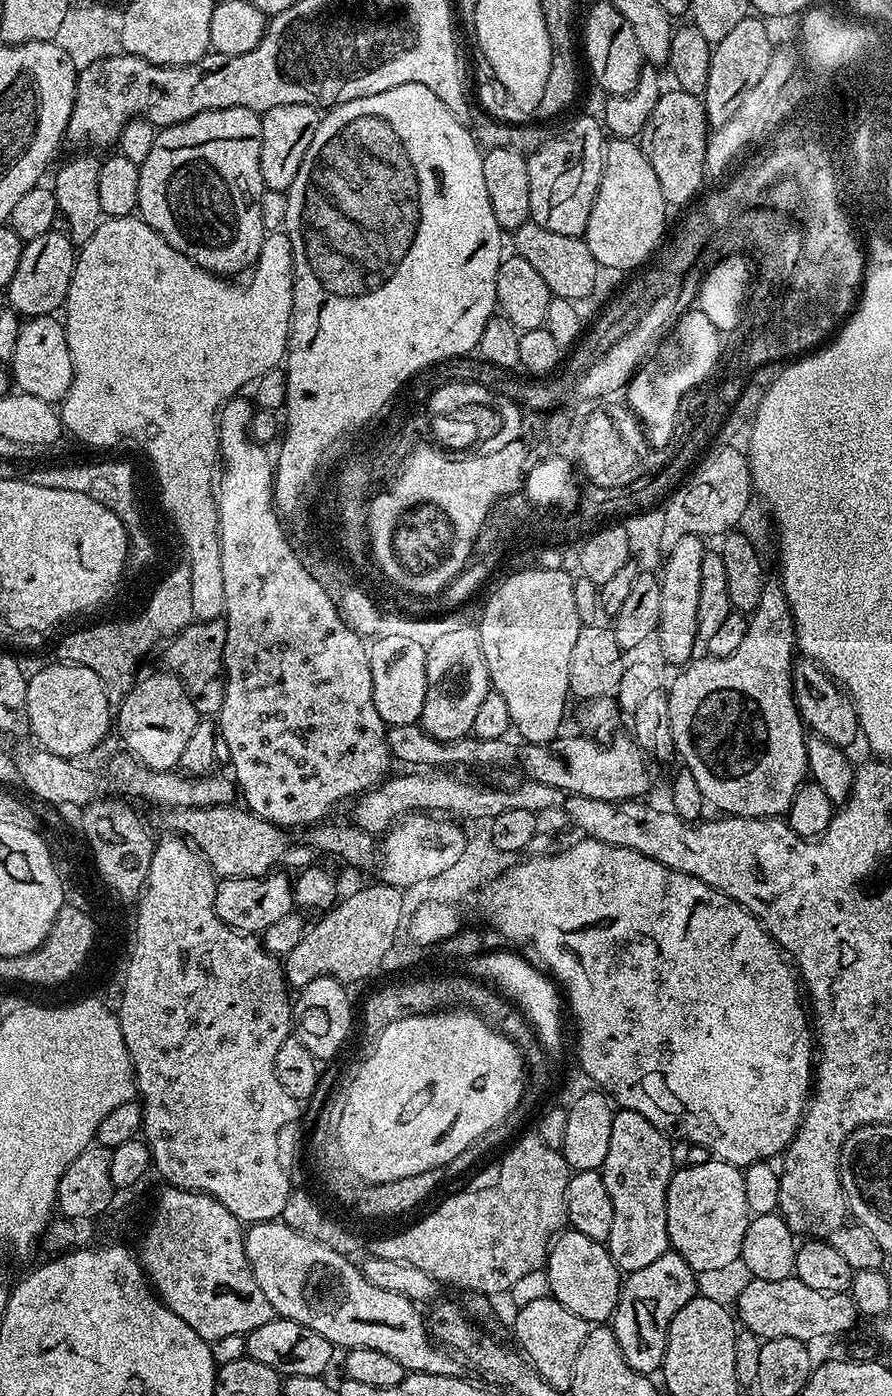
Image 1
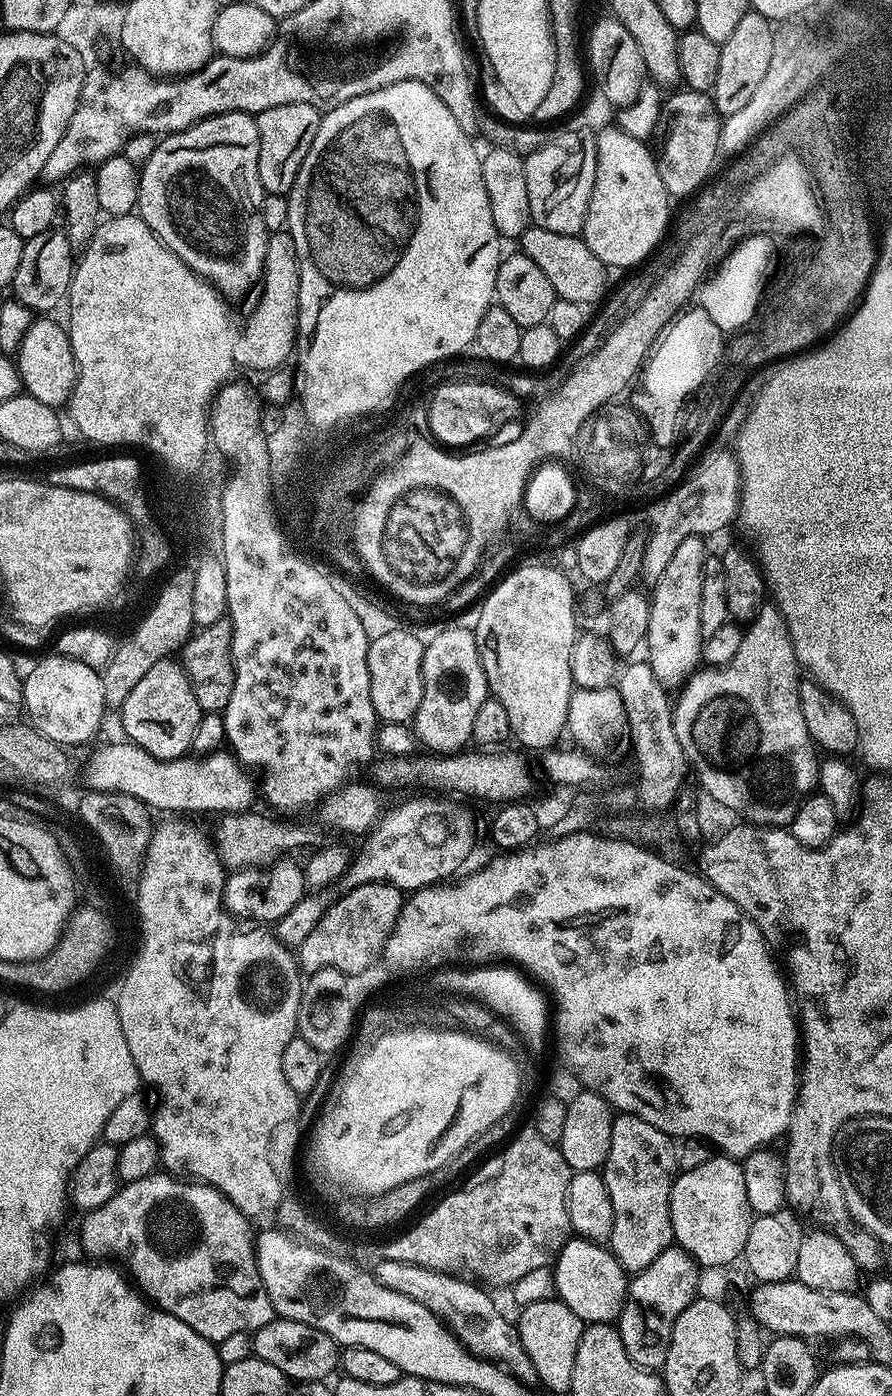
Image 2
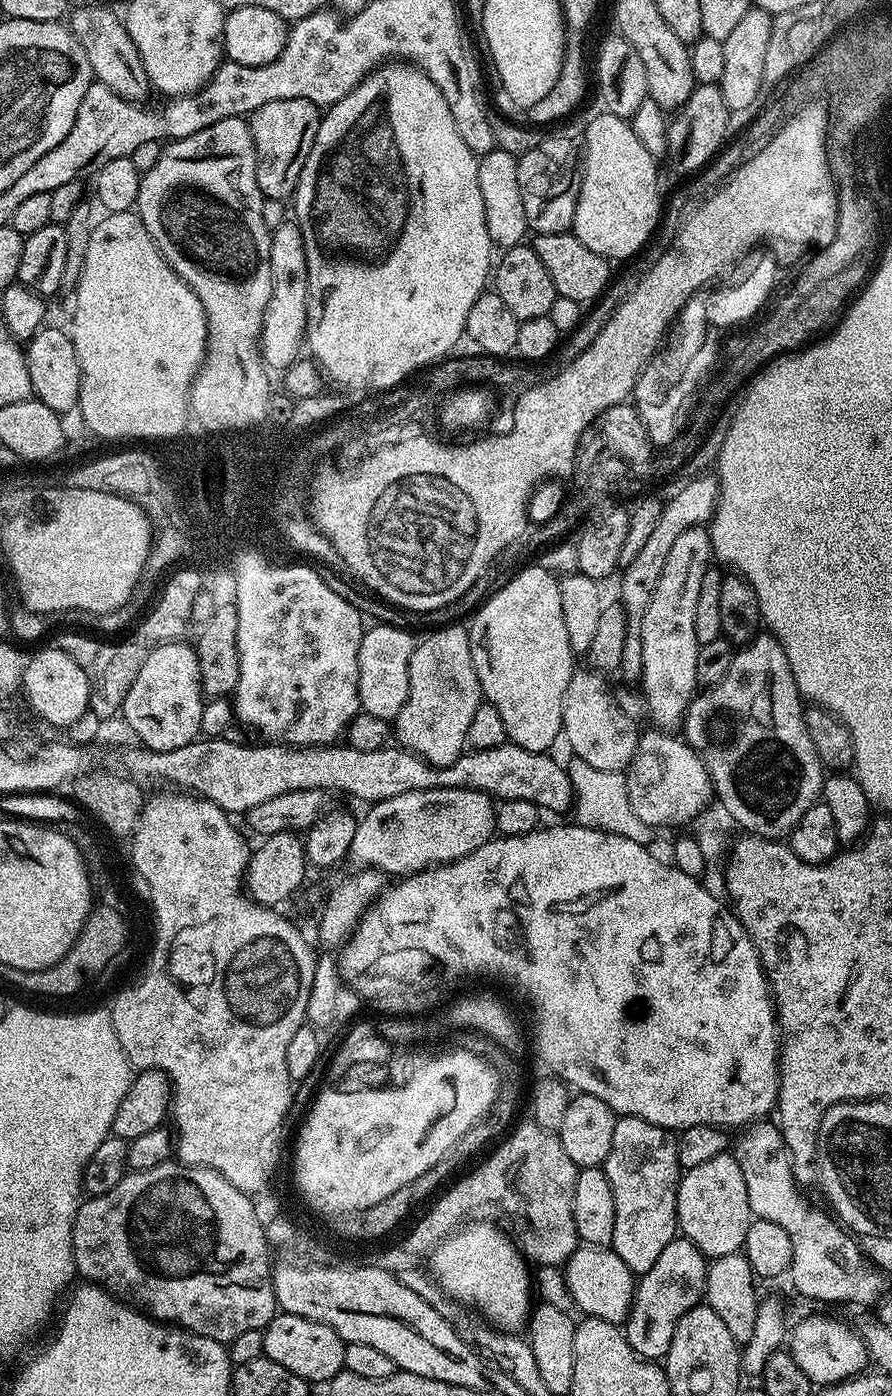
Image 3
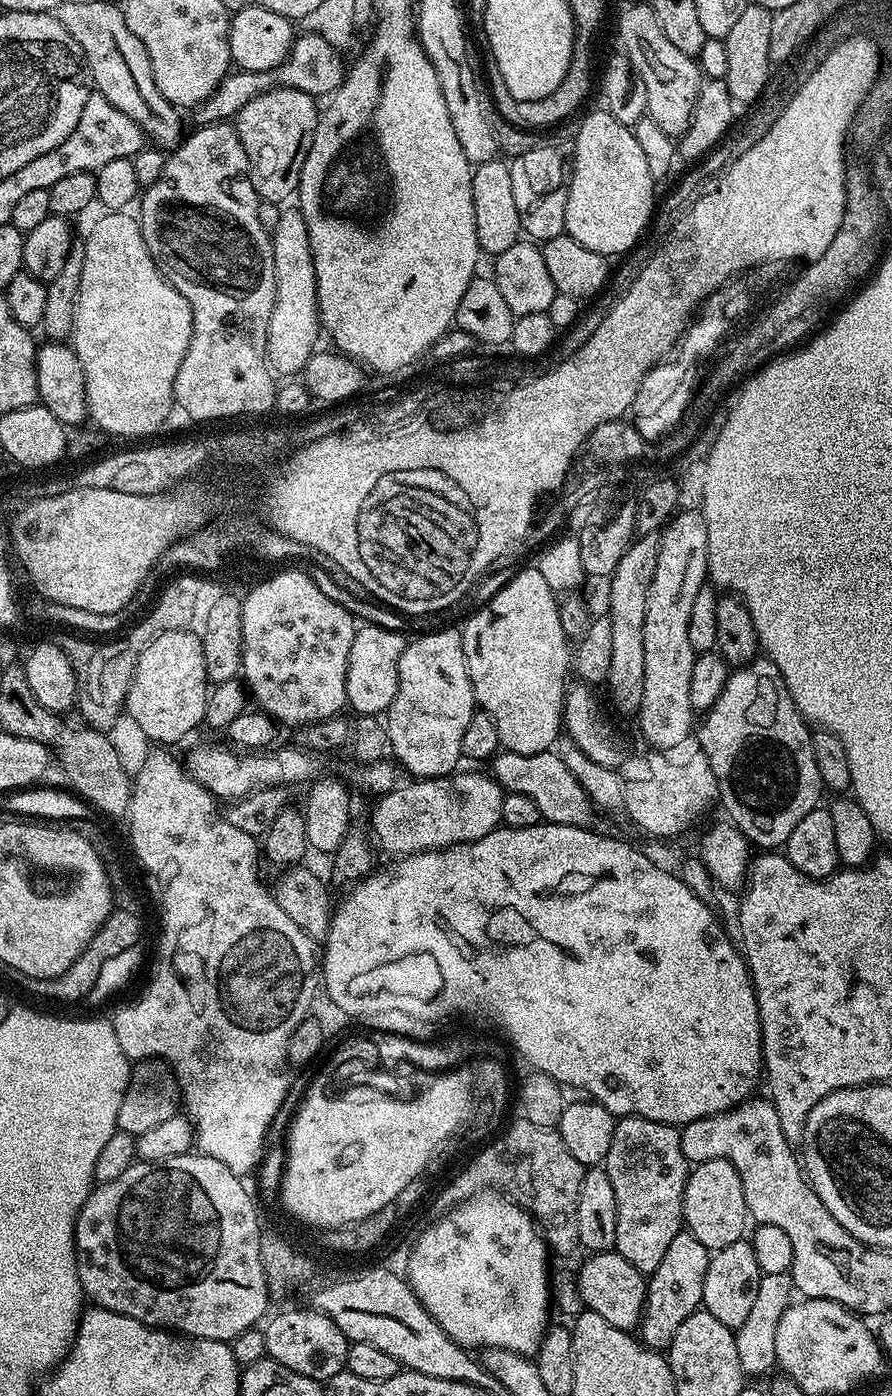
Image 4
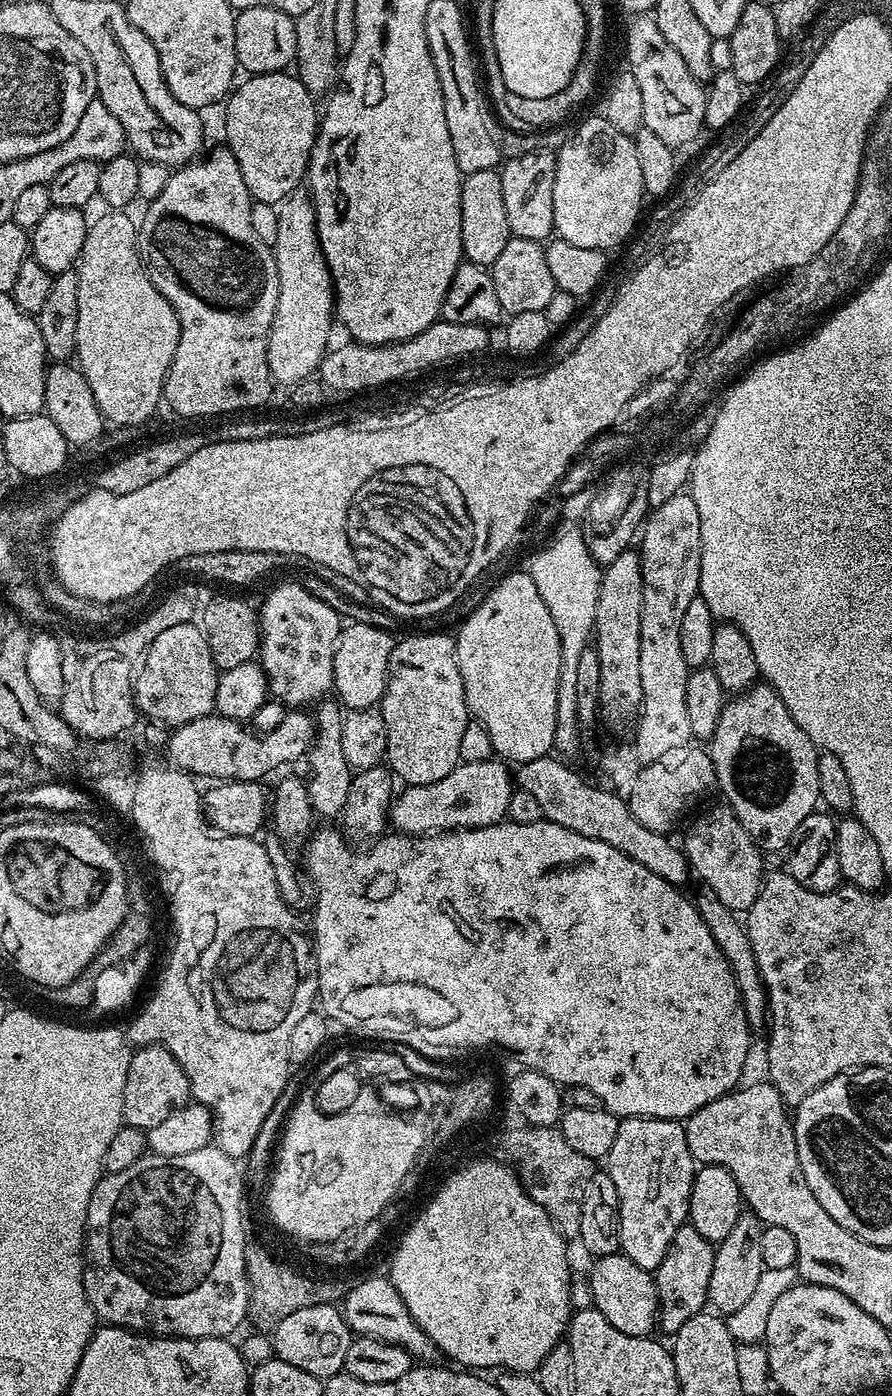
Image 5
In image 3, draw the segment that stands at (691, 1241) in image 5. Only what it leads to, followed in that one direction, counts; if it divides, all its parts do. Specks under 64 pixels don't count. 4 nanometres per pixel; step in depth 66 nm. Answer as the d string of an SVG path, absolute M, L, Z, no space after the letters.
M677 1238L662 1250L658 1262L650 1266L636 1281L636 1297L626 1321L630 1346L643 1360L663 1361L674 1339L674 1330L682 1322L682 1314L705 1299L708 1287L709 1261L694 1246L694 1242Z

